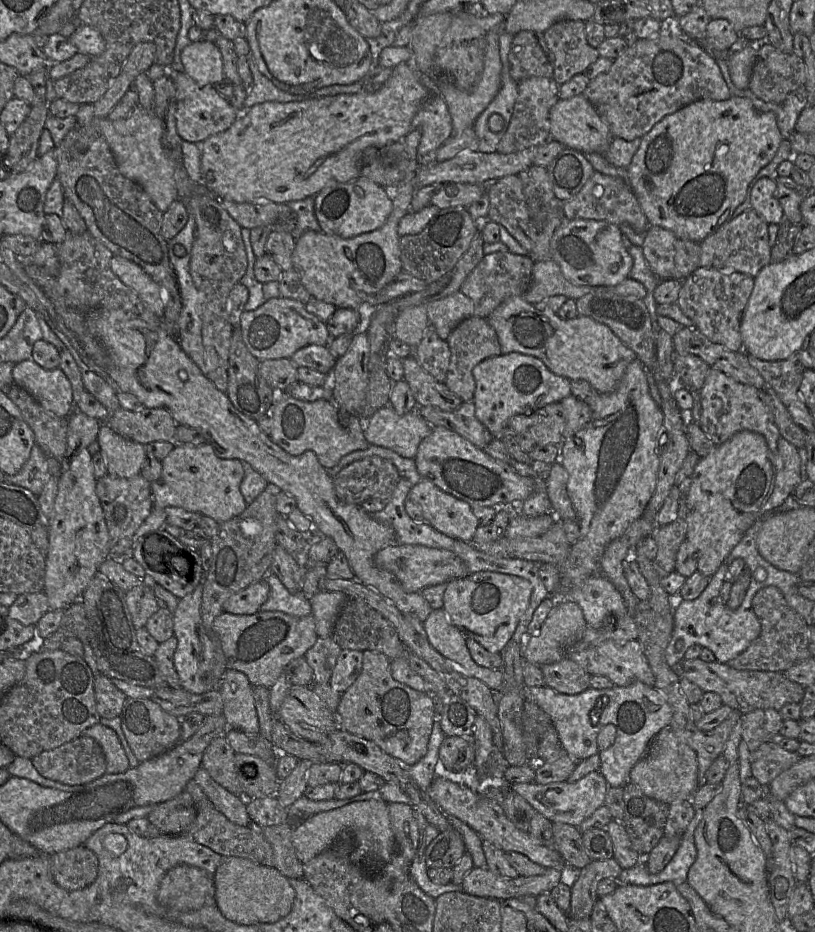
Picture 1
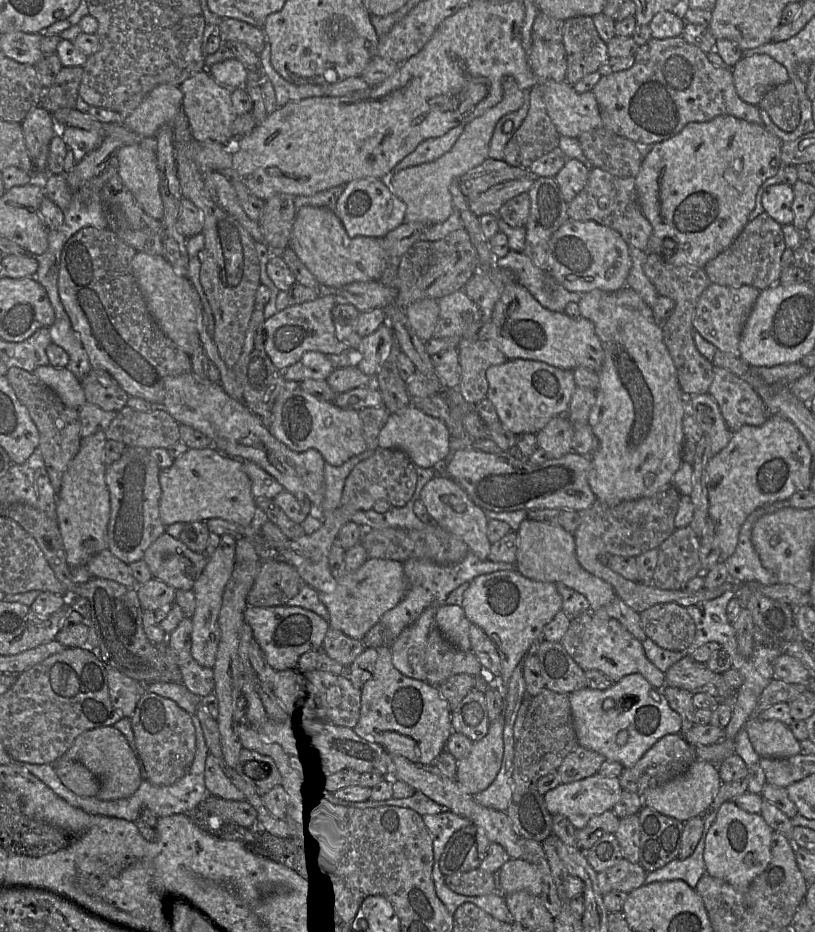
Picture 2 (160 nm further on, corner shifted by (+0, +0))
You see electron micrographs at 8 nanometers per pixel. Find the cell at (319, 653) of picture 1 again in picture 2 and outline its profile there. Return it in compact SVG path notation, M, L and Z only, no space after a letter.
M334 628L328 629L321 647L329 658L345 668L348 668L365 649L361 640L351 638Z

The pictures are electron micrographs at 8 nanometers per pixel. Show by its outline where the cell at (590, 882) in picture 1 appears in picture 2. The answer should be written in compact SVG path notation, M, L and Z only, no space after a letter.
M623 858L616 865L597 873L598 887L602 895L614 890L629 893L645 884L647 873L639 863Z

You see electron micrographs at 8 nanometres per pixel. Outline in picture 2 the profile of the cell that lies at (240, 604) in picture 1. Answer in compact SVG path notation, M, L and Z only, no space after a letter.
M275 557L265 559L247 595L247 607L284 606L303 586L293 566Z

